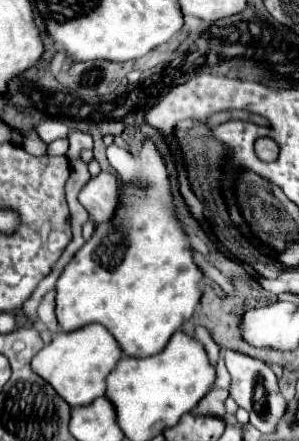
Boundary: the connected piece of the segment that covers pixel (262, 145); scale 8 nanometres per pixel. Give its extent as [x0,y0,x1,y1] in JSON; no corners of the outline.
[255,137,279,161]

